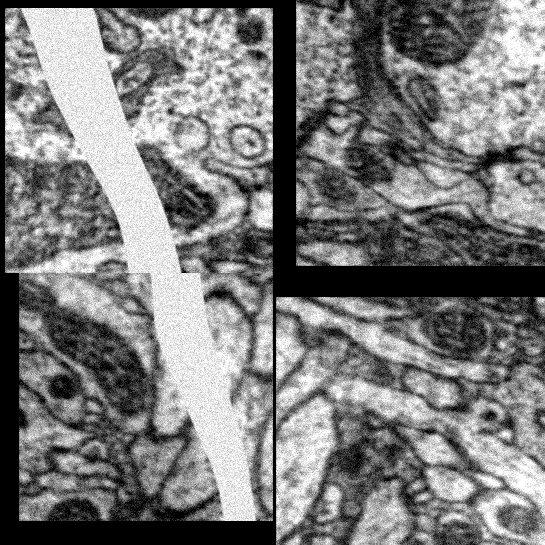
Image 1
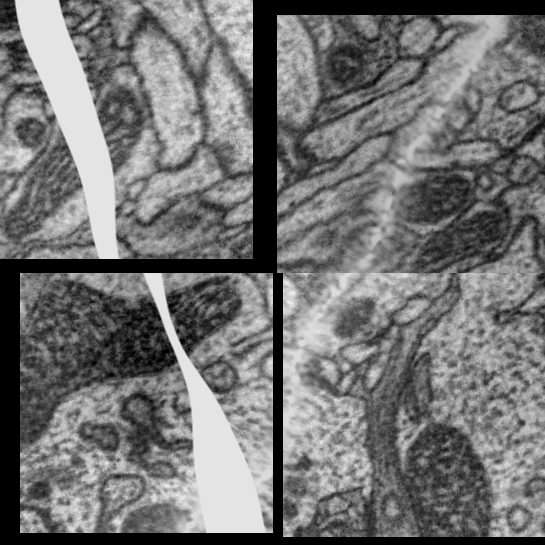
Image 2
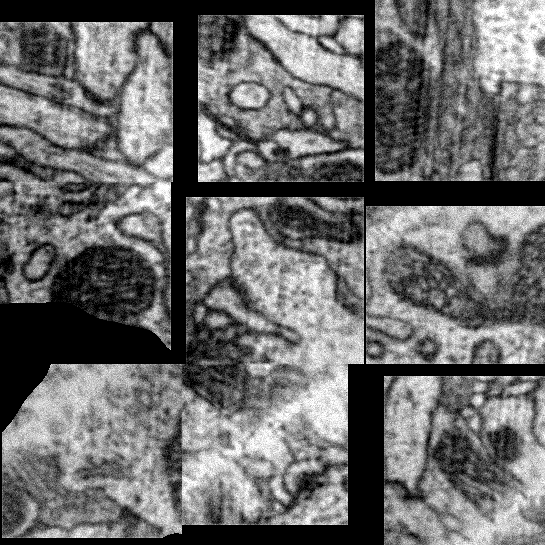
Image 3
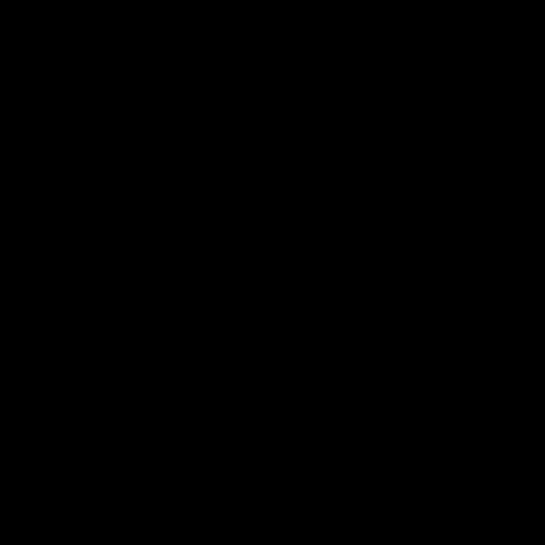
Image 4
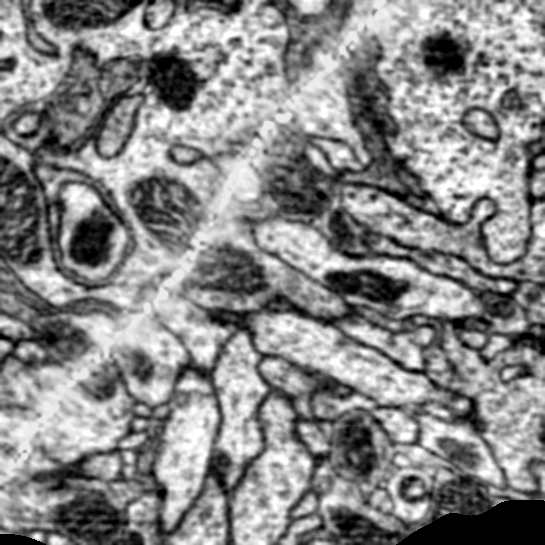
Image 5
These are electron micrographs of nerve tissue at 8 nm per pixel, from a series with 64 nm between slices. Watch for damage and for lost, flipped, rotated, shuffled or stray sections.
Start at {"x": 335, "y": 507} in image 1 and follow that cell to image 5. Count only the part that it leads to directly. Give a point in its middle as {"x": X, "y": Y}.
{"x": 315, "y": 441}

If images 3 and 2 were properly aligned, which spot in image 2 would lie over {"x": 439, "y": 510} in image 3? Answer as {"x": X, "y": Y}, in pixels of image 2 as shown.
{"x": 146, "y": 176}

